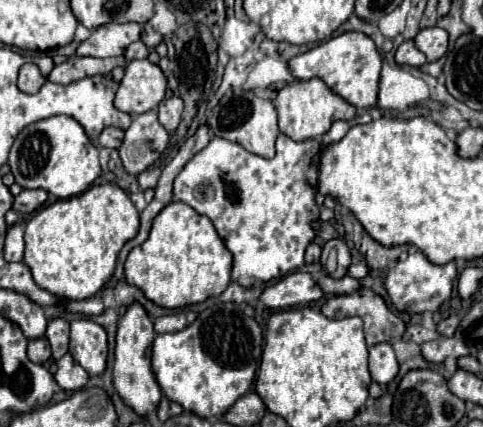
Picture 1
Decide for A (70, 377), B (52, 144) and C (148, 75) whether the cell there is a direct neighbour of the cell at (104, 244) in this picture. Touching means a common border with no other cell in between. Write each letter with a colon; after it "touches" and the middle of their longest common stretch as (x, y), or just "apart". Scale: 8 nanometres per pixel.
A: apart
B: touches (78, 194)
C: apart

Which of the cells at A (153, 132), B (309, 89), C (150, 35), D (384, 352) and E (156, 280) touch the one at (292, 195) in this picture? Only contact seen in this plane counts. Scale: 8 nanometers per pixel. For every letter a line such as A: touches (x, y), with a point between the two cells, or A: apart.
A: apart
B: touches (298, 140)
C: apart
D: apart
E: touches (214, 228)

